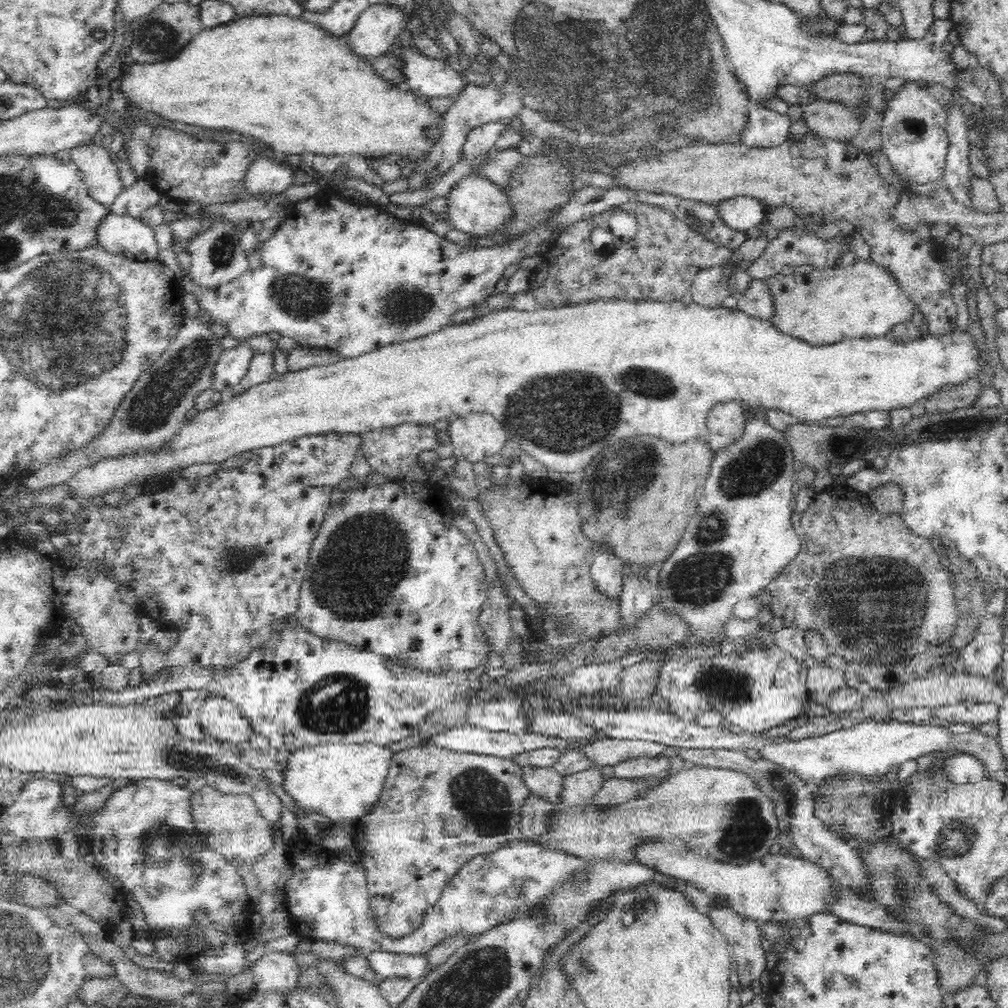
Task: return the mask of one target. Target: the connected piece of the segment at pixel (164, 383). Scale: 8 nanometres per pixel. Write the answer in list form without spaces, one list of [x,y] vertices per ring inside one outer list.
[[[186,317],[168,350],[149,370],[140,374],[134,387],[118,402],[108,426],[104,426],[104,430],[100,430],[86,446],[55,455],[48,462],[26,470],[19,484],[36,494],[48,486],[67,483],[80,469],[96,464],[100,458],[157,448],[170,442],[187,422],[186,412],[194,407],[196,396],[212,387],[214,366],[223,350],[220,341],[212,328],[204,327],[196,317]]]

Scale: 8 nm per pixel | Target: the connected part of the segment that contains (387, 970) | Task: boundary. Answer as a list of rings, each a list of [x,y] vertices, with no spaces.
[[[371,951],[368,956],[370,966],[383,981],[392,976],[422,979],[428,972],[427,954],[396,954],[394,952]]]

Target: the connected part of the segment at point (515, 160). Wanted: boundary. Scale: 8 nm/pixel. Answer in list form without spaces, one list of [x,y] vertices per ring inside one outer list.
[[[492,147],[487,156],[491,159],[487,162],[487,165],[479,170],[479,174],[502,187],[508,184],[510,176],[514,174],[514,170],[520,164],[523,155],[516,148],[508,147],[498,151]]]

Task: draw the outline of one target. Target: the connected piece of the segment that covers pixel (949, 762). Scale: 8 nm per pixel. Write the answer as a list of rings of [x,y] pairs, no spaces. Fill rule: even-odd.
[[[968,753],[946,758],[941,769],[954,783],[976,783],[987,778],[984,764]]]

